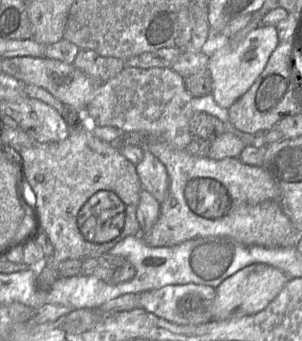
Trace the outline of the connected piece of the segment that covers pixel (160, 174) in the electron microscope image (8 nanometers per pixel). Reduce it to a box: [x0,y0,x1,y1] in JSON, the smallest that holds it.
[135,150,169,204]

